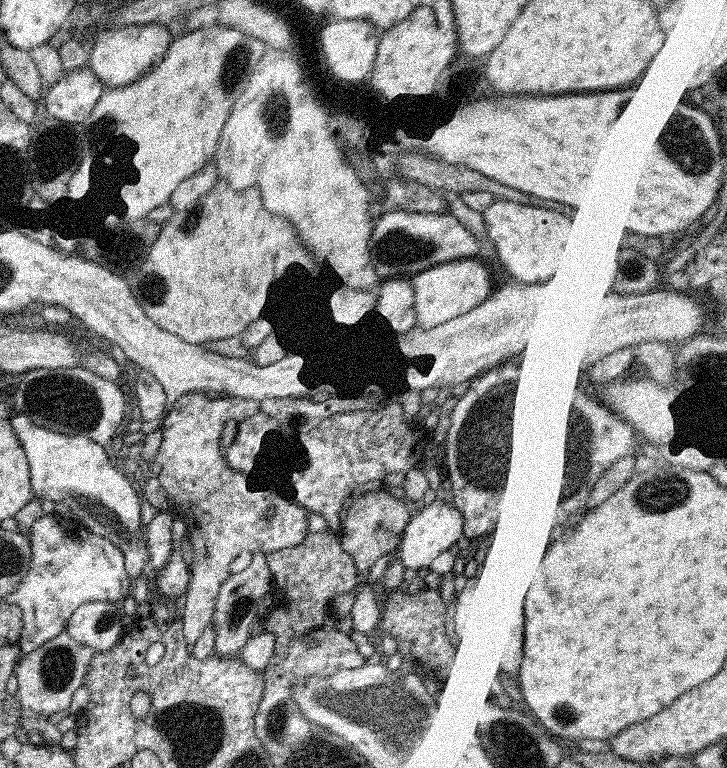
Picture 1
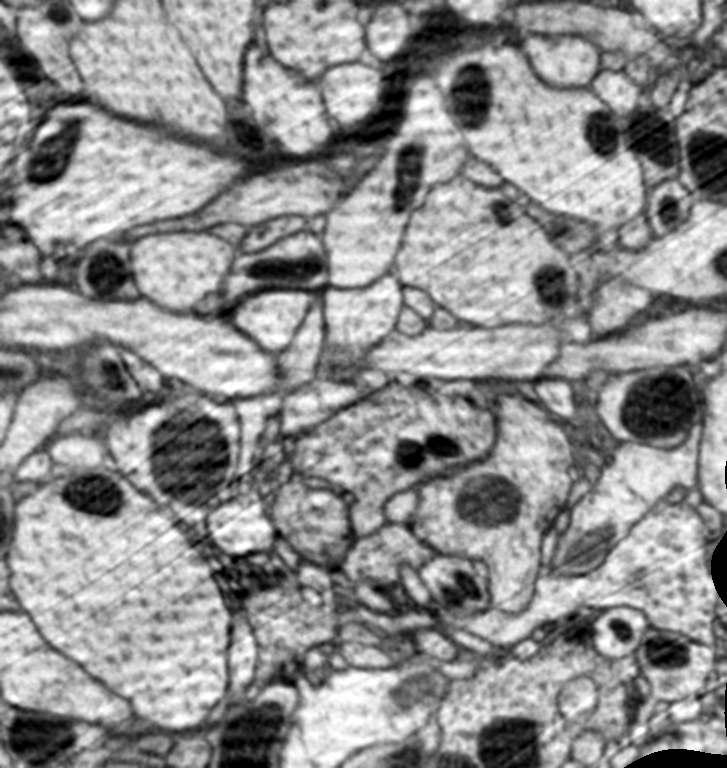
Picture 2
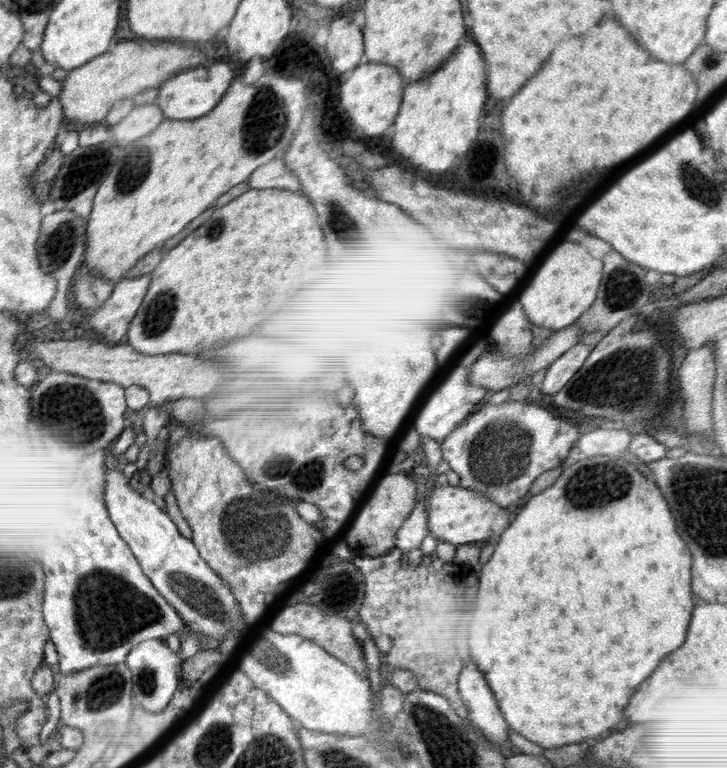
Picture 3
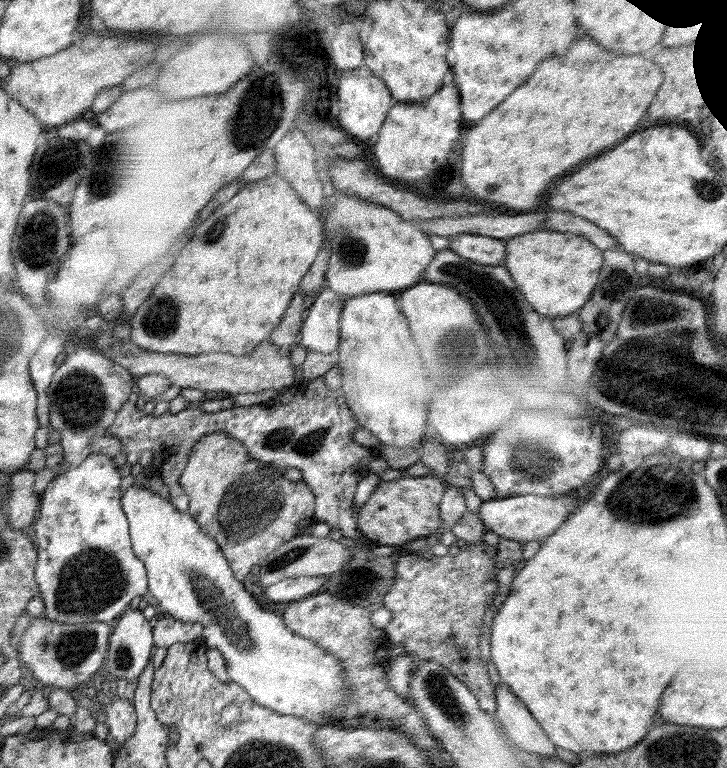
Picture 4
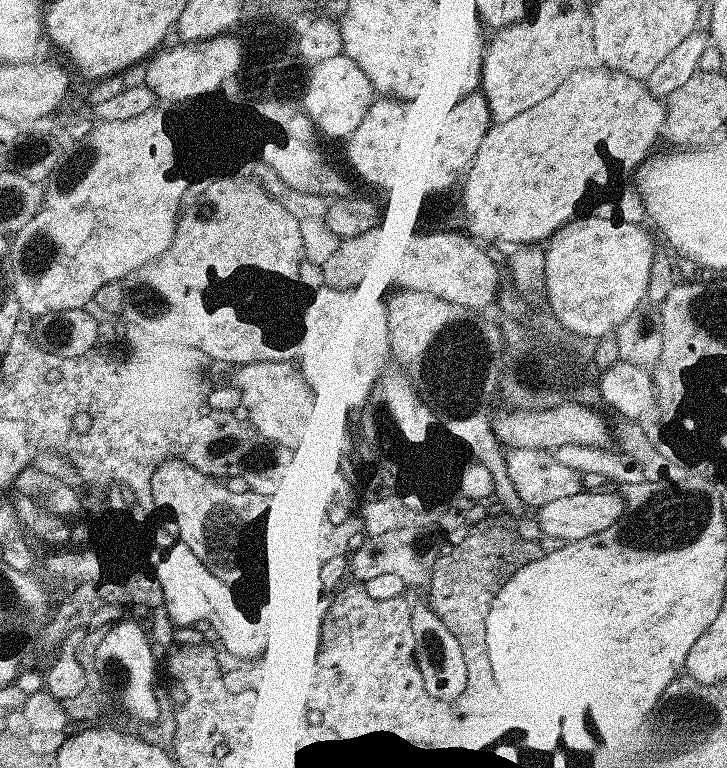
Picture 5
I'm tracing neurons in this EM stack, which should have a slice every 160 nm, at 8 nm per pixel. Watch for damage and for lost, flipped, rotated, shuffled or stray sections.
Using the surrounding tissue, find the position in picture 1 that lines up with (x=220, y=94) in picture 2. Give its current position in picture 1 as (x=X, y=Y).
(x=480, y=62)

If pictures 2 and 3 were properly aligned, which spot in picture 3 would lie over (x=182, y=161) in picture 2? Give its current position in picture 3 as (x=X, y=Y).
(x=576, y=187)

